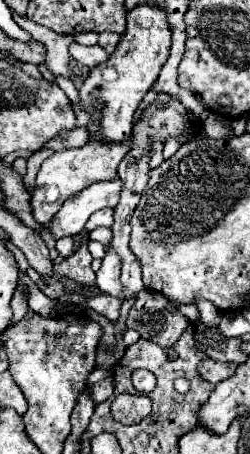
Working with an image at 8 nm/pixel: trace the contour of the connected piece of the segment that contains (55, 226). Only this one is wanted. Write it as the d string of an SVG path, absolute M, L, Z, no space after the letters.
M119 178L93 184L91 188L85 188L83 192L65 200L65 204L51 218L47 228L51 230L53 240L77 236L83 232L83 226L93 212L101 208L115 208L117 202L119 202Z

